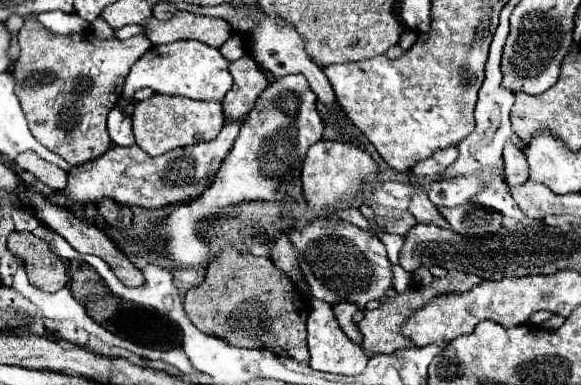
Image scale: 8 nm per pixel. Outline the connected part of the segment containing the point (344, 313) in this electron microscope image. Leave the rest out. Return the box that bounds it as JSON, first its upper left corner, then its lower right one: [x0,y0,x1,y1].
[333,302,359,344]

